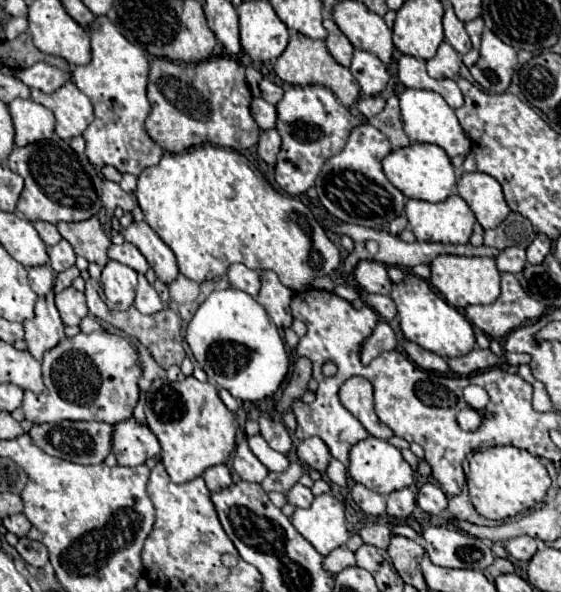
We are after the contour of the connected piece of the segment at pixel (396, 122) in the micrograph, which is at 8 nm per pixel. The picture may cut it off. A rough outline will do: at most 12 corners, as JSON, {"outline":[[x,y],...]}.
{"outline":[[397,95],[368,123],[389,137],[393,149],[411,145],[403,133]]}

